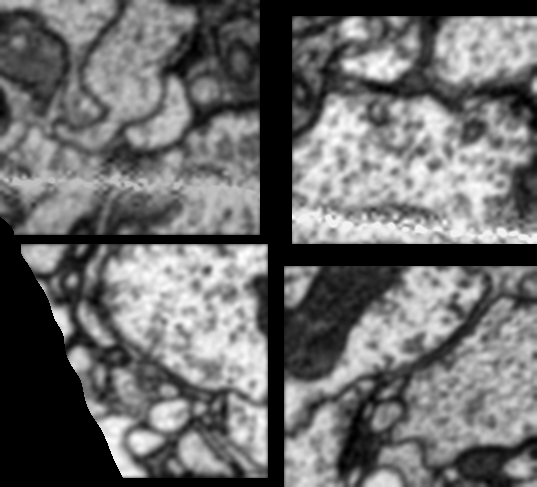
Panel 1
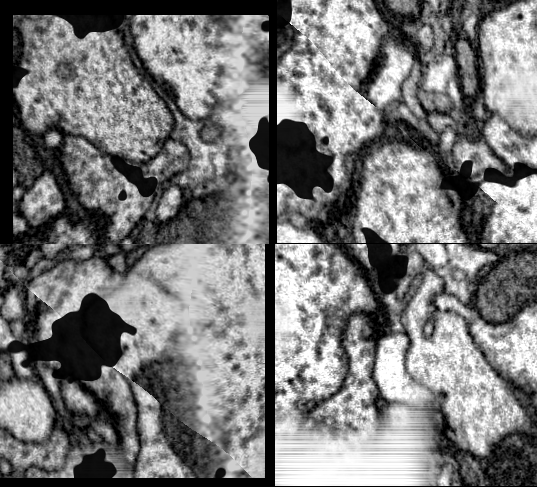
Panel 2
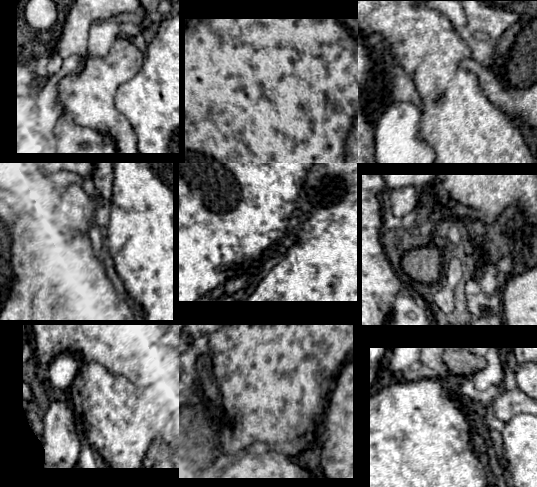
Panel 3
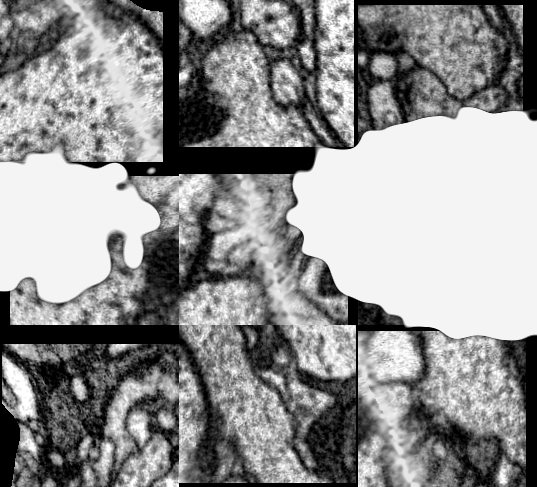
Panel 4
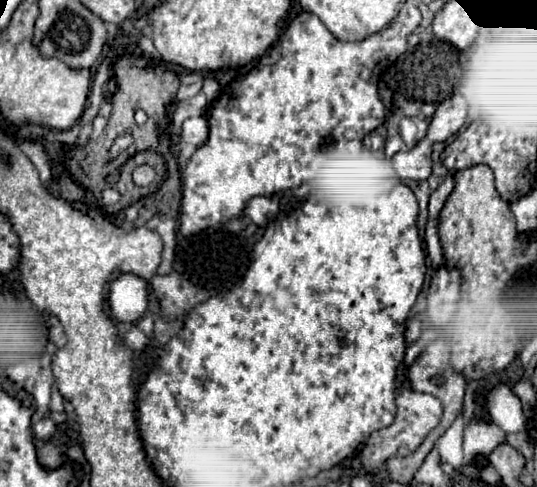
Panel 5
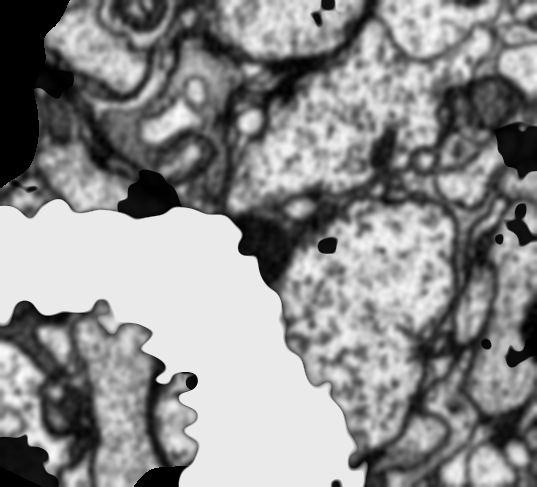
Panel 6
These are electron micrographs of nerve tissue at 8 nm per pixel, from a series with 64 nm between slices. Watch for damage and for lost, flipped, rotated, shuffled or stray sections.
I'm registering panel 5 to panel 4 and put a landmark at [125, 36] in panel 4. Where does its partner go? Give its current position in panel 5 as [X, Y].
[177, 467]

